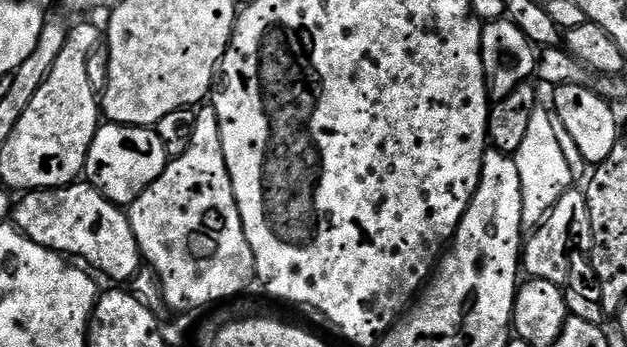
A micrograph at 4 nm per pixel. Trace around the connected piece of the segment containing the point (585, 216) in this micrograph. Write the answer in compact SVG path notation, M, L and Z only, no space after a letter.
M578 187L568 189L566 195L551 208L551 213L532 237L535 238L532 241L530 238L526 242L521 254L521 265L526 276L537 281L548 281L560 287L566 286L570 277L571 258L576 253L584 252L592 244L591 212L586 192Z

